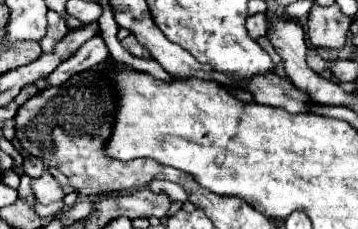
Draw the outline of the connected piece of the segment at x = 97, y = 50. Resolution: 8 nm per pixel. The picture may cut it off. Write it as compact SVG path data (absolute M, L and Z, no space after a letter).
M94 36L88 42L84 42L74 56L70 56L66 62L62 62L48 76L48 82L50 82L50 86L58 86L58 84L66 82L70 76L80 74L82 70L90 70L92 66L96 68L98 64L106 62L108 58L110 58L110 54L108 54L108 50L104 46L104 40L100 36Z

